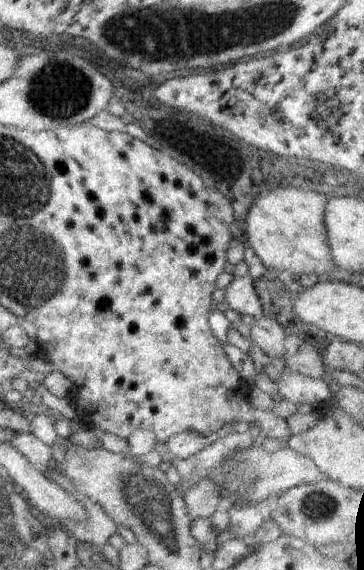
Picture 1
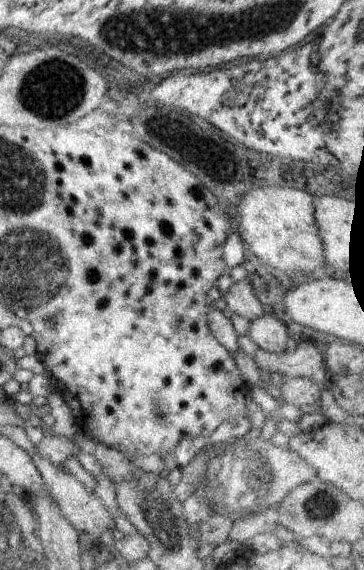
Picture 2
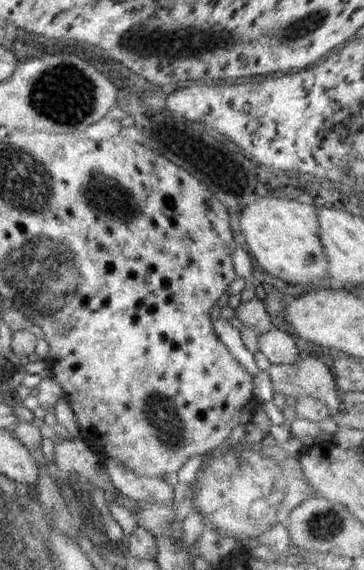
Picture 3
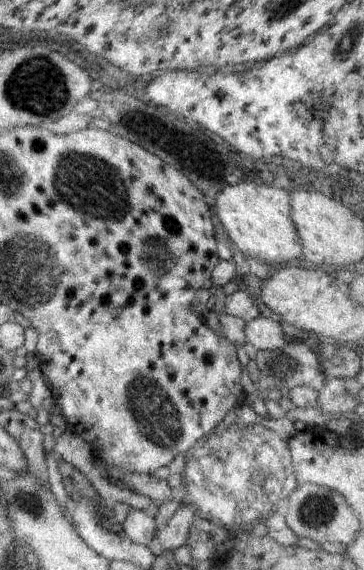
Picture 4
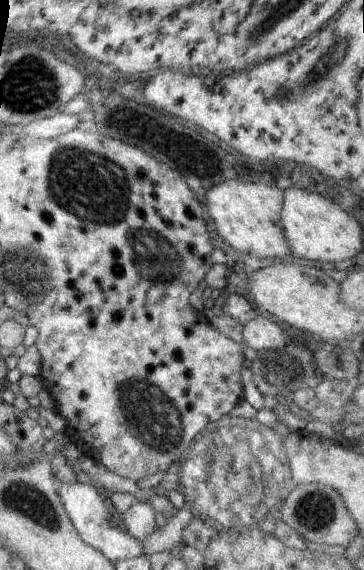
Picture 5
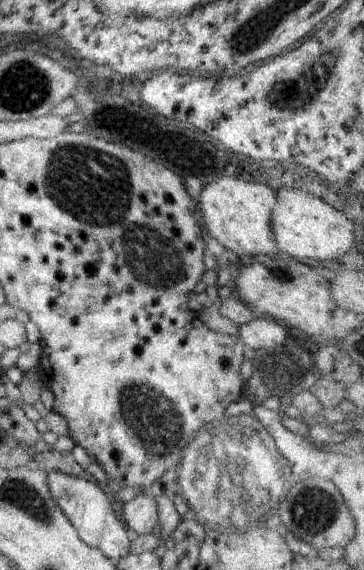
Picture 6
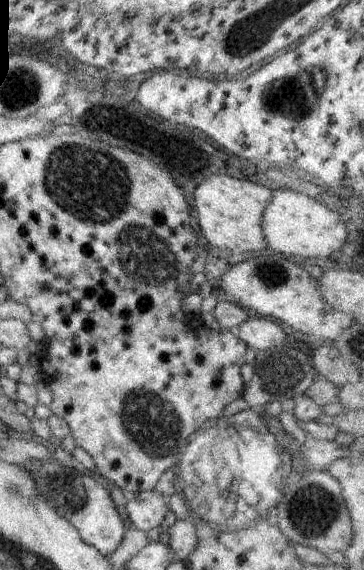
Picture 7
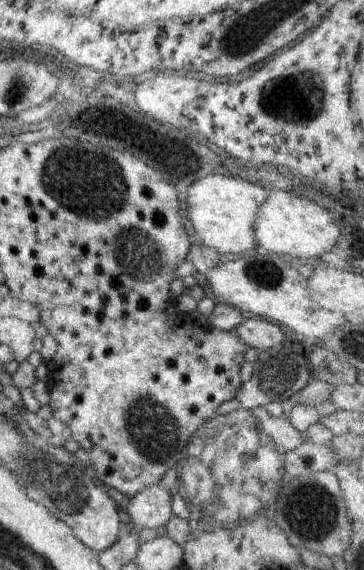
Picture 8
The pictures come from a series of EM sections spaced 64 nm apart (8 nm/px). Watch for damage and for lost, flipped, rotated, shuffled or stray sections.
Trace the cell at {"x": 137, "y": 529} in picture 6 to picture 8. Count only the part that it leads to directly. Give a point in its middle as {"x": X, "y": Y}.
{"x": 152, "y": 508}

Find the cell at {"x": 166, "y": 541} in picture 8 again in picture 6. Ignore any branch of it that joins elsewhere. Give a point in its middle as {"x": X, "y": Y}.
{"x": 146, "y": 567}

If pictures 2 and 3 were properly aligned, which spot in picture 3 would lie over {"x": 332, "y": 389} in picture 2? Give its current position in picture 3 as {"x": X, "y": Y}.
{"x": 341, "y": 405}

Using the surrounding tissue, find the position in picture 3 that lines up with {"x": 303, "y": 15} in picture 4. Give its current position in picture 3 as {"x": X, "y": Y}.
{"x": 324, "y": 30}

